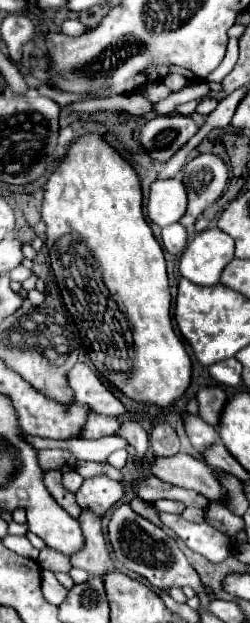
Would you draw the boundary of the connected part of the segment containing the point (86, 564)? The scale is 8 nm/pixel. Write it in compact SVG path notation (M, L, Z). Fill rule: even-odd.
M83 512L79 518L79 524L85 534L85 548L79 554L75 554L75 558L71 558L71 564L99 578L109 572L115 572L117 568L107 552L107 546L101 534L101 520L95 518L95 514Z

